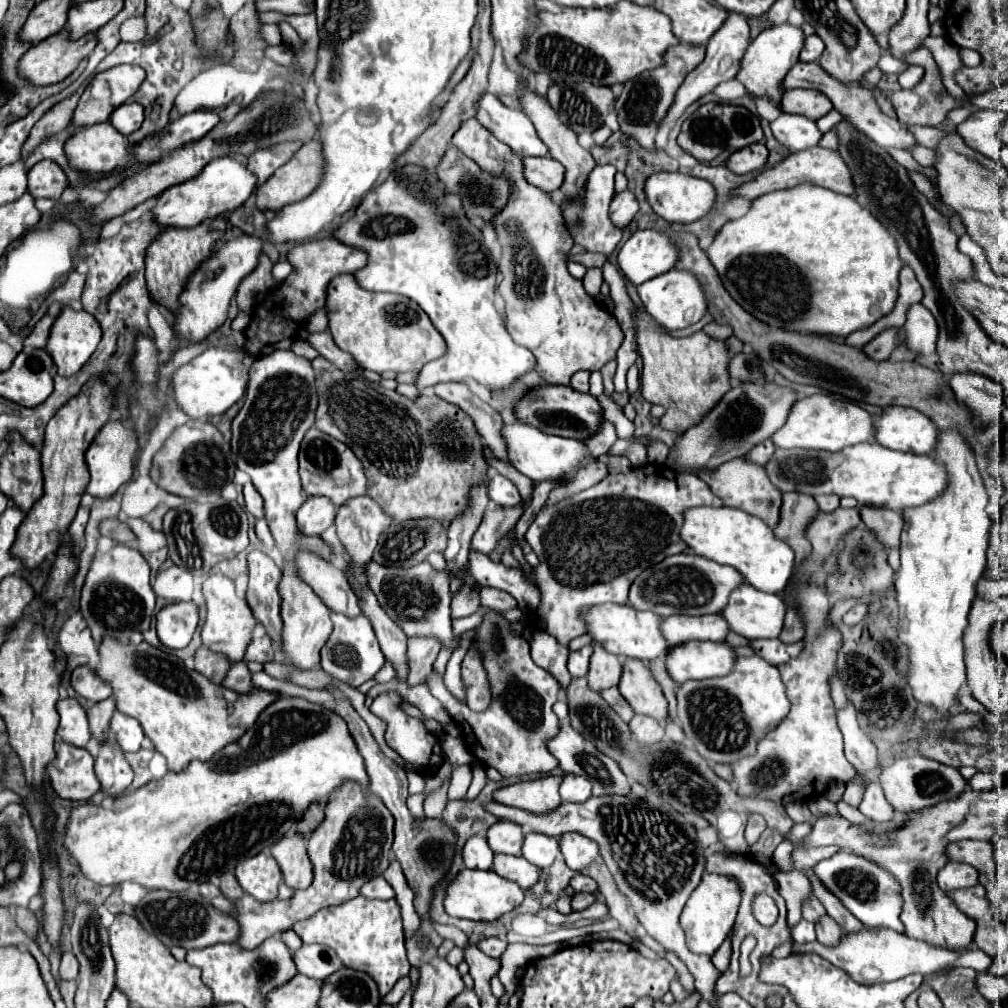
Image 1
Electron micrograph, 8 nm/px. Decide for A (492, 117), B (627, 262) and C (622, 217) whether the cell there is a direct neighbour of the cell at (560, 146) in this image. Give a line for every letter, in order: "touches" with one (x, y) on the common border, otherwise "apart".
A: touches (536, 131)
B: apart
C: apart

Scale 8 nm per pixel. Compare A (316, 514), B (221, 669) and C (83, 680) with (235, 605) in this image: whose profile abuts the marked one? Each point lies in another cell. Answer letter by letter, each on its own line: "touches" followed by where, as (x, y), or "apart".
A: apart
B: touches (218, 652)
C: apart

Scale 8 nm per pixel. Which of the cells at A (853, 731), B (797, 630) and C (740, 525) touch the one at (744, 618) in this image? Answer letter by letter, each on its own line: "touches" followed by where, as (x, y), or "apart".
A: apart
B: touches (783, 620)
C: touches (759, 590)

